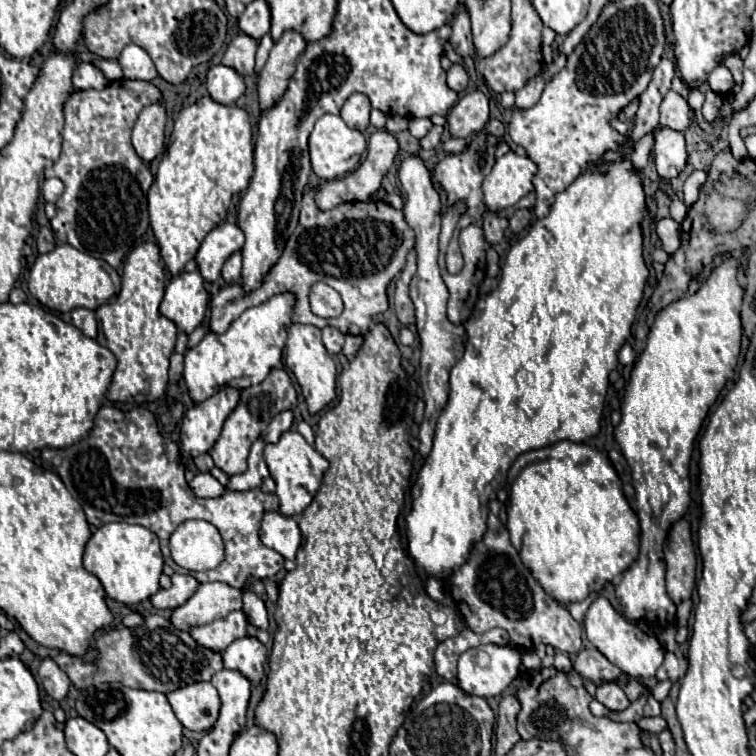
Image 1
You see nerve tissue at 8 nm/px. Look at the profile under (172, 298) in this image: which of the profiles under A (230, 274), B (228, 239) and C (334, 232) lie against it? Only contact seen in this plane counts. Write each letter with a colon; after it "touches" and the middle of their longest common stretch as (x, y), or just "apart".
A: apart
B: touches (202, 276)
C: touches (208, 307)

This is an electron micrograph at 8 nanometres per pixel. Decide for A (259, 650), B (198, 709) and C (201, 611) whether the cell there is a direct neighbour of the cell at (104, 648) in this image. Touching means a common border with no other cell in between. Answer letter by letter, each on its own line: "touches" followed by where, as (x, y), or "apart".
A: touches (222, 660)
B: touches (188, 685)
C: touches (175, 625)

